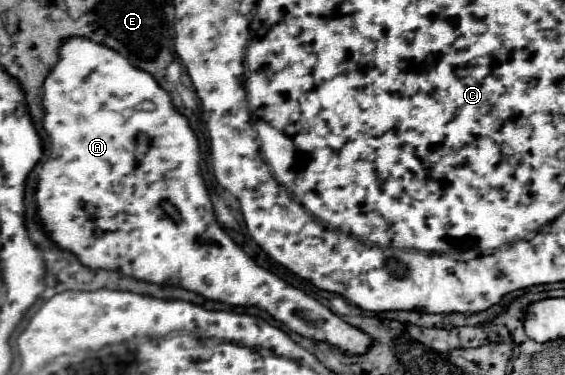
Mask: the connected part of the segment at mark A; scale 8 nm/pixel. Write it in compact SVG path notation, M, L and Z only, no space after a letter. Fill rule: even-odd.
M71 38L71 40L63 42L59 62L51 70L51 74L47 76L47 80L43 84L43 90L45 90L45 94L43 94L43 108L45 108L43 126L45 126L47 134L49 134L51 150L49 150L47 162L41 166L39 188L35 192L35 200L37 200L37 208L39 208L41 226L51 234L51 238L57 242L59 248L71 250L89 268L105 268L105 270L117 270L119 268L125 276L155 282L155 284L175 284L175 286L181 286L185 290L193 290L193 292L197 292L197 294L201 294L201 296L205 296L209 300L219 300L219 302L225 302L225 304L231 304L231 306L257 306L261 310L267 310L275 320L289 326L293 332L297 332L301 336L307 336L307 338L313 338L313 340L325 340L325 342L337 346L339 350L343 350L347 354L367 352L367 348L371 346L371 340L367 340L367 334L363 334L357 328L343 322L337 314L333 314L329 308L325 308L315 298L307 296L305 292L301 292L301 290L289 286L289 284L285 284L275 274L259 268L231 240L231 236L217 224L215 214L213 214L213 206L211 206L211 198L209 198L205 182L201 178L199 142L197 142L193 130L189 128L187 118L181 116L173 108L171 96L153 80L153 76L149 76L147 72L143 72L139 68L133 68L127 58L119 56L117 52L111 52L111 48L103 48L103 44L95 44L93 40L87 40L87 38ZM145 122L153 122L153 126L149 126L145 130Z

